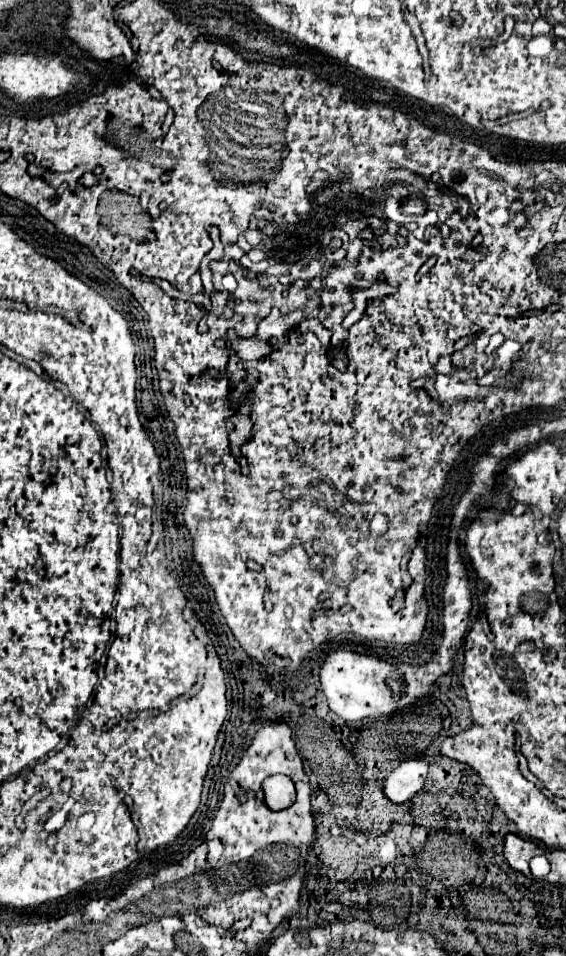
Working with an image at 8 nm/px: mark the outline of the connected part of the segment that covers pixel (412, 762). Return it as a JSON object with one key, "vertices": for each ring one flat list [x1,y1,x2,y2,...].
{"vertices":[[407,759,397,765,385,779,385,795,393,803,405,803,415,797,427,779,427,763,423,759]]}

